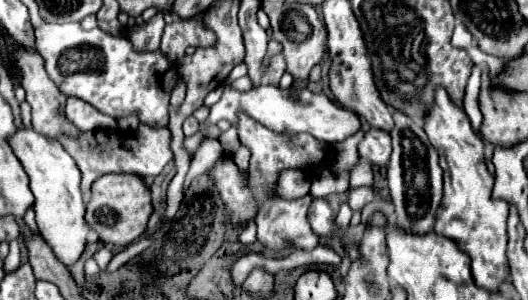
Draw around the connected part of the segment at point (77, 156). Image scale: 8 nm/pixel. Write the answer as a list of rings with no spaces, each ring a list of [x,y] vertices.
[[[139,124],[137,130],[133,132],[123,132],[123,130],[91,130],[91,132],[79,132],[77,136],[59,136],[61,146],[71,154],[75,160],[77,168],[81,170],[81,192],[83,192],[83,202],[89,202],[91,194],[91,184],[107,174],[107,172],[129,172],[137,174],[145,180],[153,180],[161,170],[173,160],[173,154],[169,150],[169,130],[153,130],[151,126]]]

